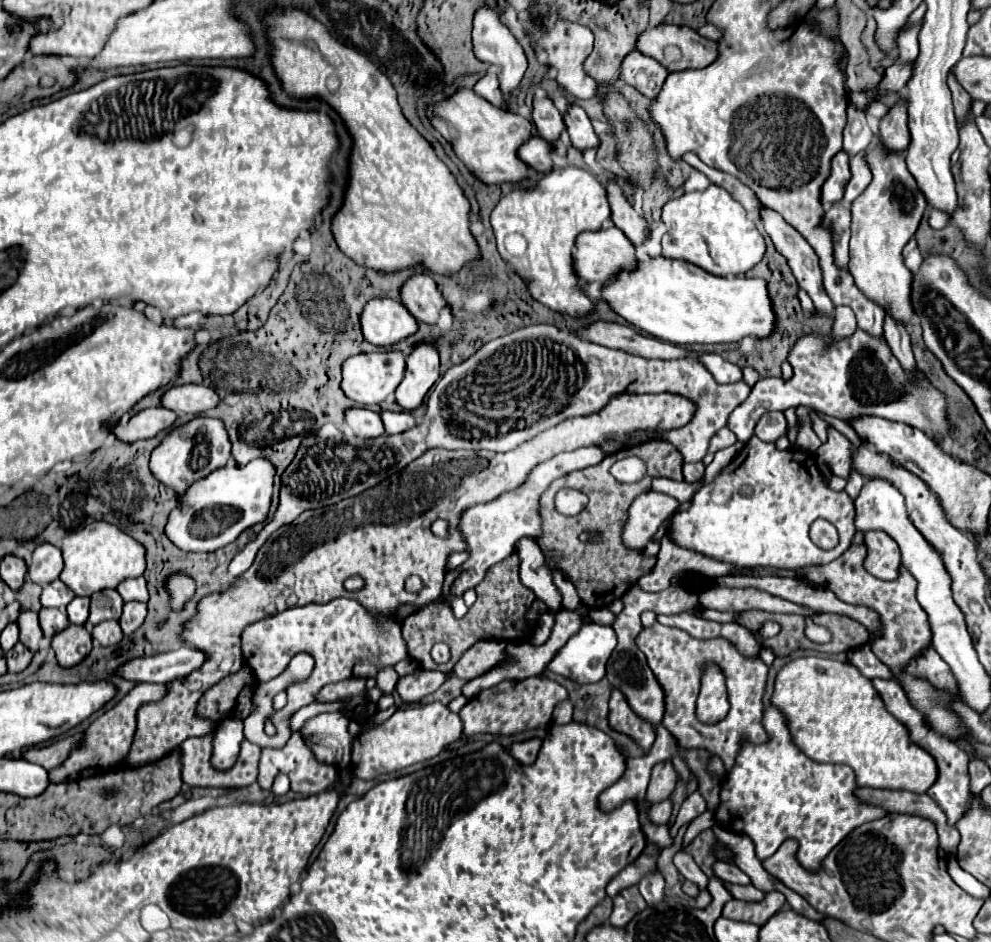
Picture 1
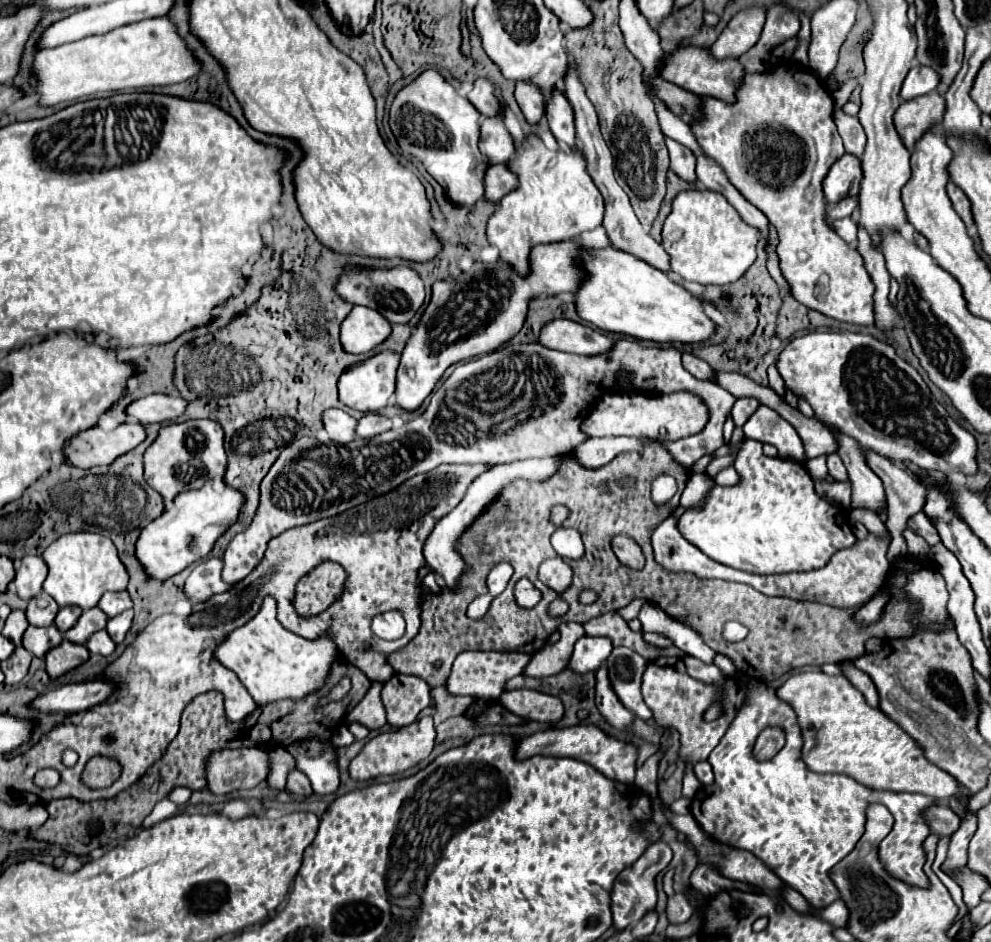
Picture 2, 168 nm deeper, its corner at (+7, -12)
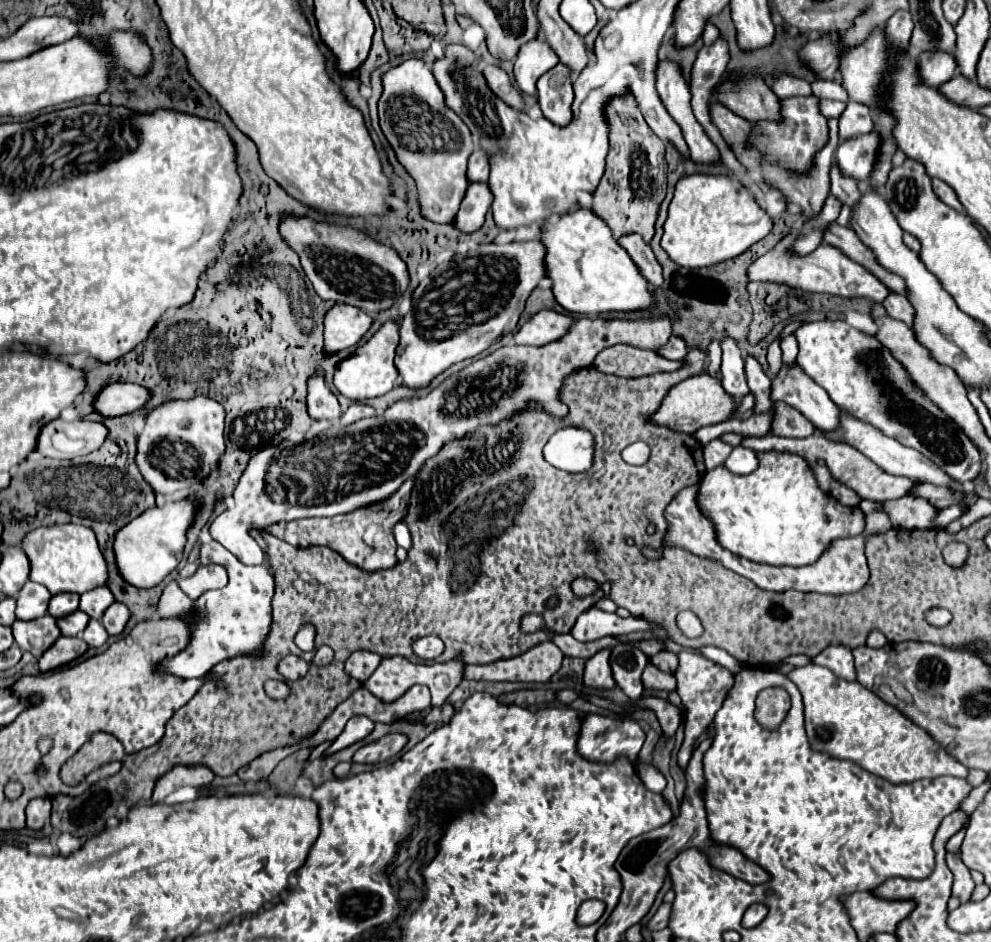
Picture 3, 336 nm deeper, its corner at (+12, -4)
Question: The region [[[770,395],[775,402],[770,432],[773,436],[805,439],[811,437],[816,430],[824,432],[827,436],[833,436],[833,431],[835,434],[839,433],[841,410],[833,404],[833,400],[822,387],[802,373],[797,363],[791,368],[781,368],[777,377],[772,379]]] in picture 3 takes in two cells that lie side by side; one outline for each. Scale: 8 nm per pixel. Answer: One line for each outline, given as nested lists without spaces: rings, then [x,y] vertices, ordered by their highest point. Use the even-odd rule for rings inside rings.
[[[796,363],[791,368],[781,368],[777,377],[772,379],[771,397],[773,402],[784,401],[809,419],[816,430],[827,436],[839,433],[841,426],[841,410],[833,404],[822,387],[811,377],[802,373]]]
[[[776,401],[775,411],[771,417],[771,432],[773,436],[794,439],[805,439],[815,433],[816,428],[805,416],[784,401]]]

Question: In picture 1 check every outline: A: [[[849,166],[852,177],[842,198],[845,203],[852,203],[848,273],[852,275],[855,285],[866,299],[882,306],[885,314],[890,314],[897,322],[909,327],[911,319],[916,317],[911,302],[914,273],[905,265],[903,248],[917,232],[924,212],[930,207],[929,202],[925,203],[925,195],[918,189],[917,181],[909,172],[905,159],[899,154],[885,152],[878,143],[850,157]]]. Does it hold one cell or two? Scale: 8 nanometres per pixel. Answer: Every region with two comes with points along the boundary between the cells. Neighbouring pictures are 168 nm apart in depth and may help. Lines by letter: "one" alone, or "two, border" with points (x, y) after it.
A: two, border (868, 150), (865, 158), (871, 171), (871, 177), (864, 191), (851, 202)

